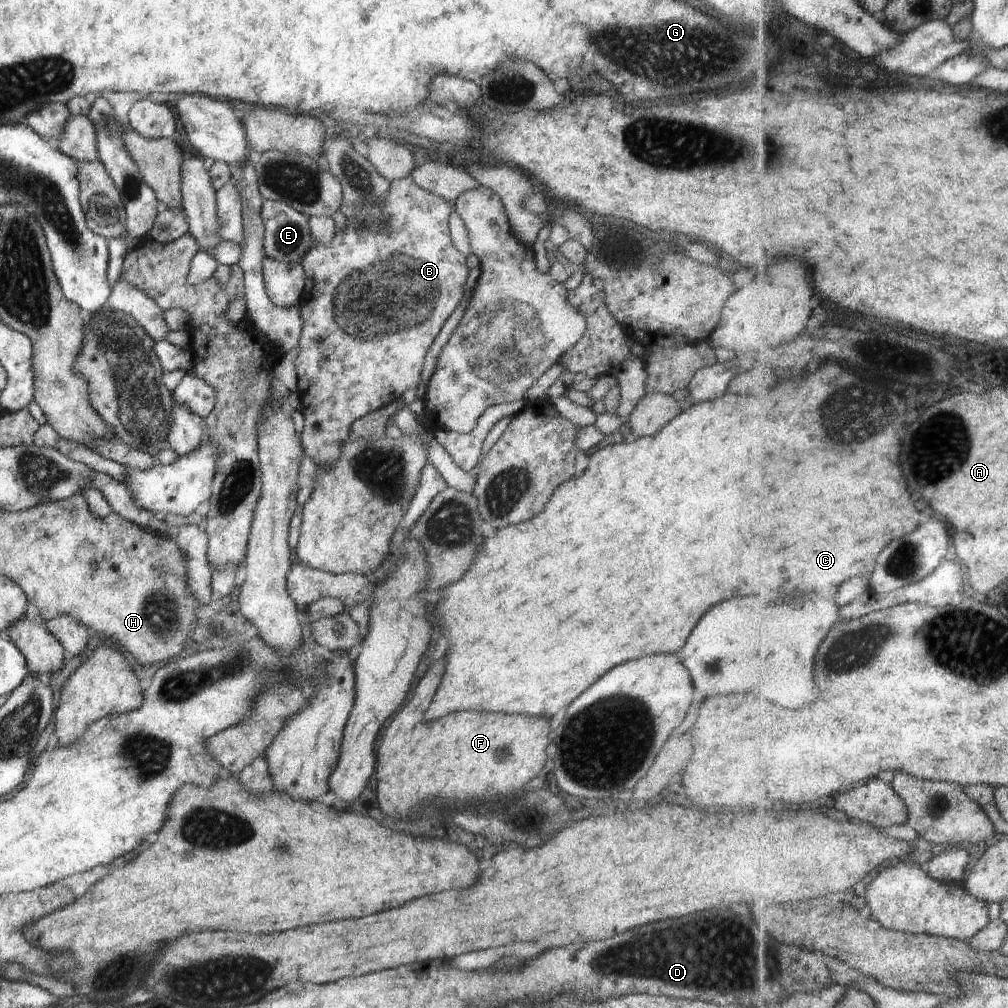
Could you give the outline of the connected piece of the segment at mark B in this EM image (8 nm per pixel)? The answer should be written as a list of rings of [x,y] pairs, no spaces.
[[[411,176],[396,179],[390,183],[390,188],[381,200],[381,212],[385,215],[385,229],[372,231],[366,225],[355,225],[350,219],[344,229],[336,229],[328,244],[312,241],[310,248],[300,260],[305,272],[303,296],[298,310],[302,319],[301,335],[298,345],[298,356],[294,360],[297,372],[297,392],[300,395],[301,413],[305,418],[305,425],[300,436],[303,451],[312,458],[318,469],[331,467],[341,455],[341,446],[350,438],[350,427],[355,420],[362,418],[369,412],[381,409],[391,402],[398,400],[406,390],[417,388],[421,379],[423,362],[434,339],[438,336],[444,321],[454,312],[463,295],[463,286],[468,276],[467,258],[454,247],[450,239],[448,220],[453,206],[442,197],[419,187]]]

